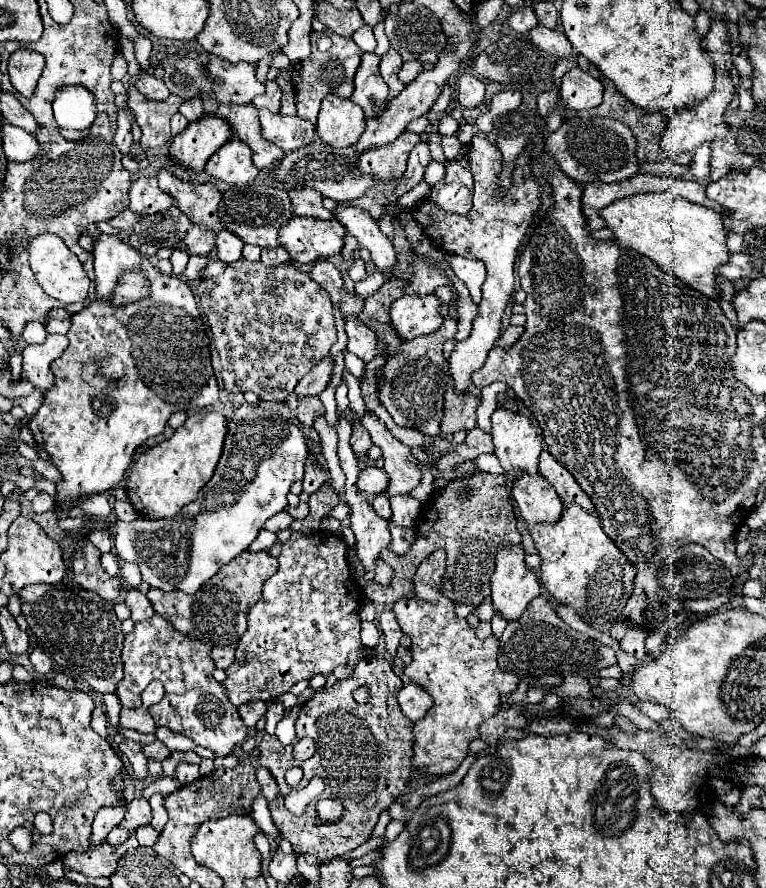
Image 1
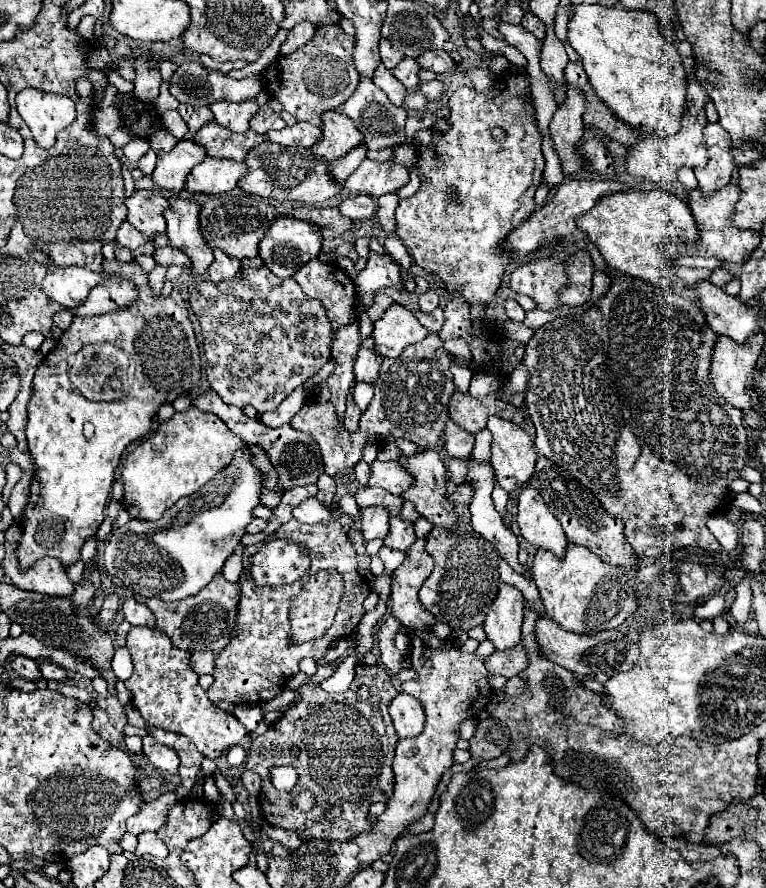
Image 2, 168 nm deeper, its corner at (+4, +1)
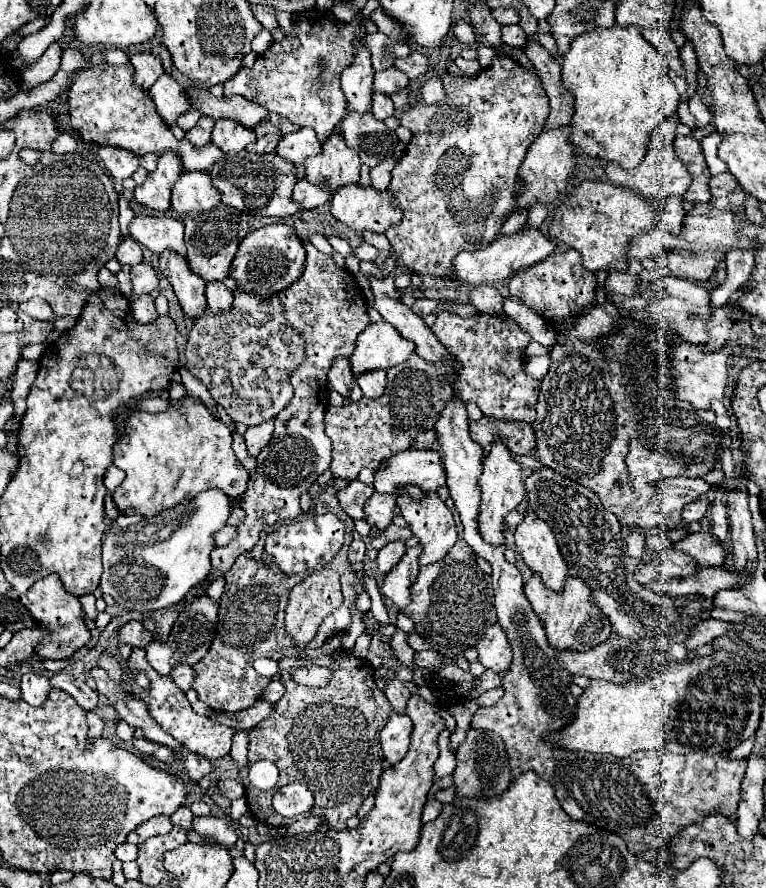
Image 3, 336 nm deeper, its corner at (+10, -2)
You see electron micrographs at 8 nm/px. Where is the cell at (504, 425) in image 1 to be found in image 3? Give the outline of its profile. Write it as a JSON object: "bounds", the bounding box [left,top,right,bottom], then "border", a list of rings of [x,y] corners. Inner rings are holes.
{"bounds":[479,440,525,544],"border":[[[495,440],[483,464],[483,474],[479,480],[481,488],[481,514],[479,514],[479,532],[491,544],[501,544],[503,538],[503,518],[515,510],[525,500],[525,486],[523,486],[523,468],[515,462],[511,450],[505,442]]]}

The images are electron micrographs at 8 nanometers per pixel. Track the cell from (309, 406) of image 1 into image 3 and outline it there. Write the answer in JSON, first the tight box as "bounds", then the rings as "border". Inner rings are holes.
{"bounds":[325,352,463,480],"border":[[[413,352],[403,364],[387,370],[387,388],[377,400],[363,396],[359,402],[327,406],[325,434],[333,442],[333,460],[329,466],[333,478],[355,480],[363,466],[377,470],[387,458],[411,448],[413,440],[439,420],[445,404],[453,396],[449,376],[455,376],[461,368],[463,364],[459,360],[457,364],[451,364],[449,358],[441,364],[431,364]]]}

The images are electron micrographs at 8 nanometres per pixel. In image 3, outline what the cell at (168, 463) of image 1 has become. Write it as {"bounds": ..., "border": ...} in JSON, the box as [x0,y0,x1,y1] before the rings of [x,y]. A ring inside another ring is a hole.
{"bounds":[113,398,251,520],"border":[[[181,398],[173,400],[173,406],[161,414],[131,414],[113,448],[113,464],[127,474],[113,494],[117,510],[131,516],[139,514],[147,520],[209,488],[219,488],[231,498],[239,498],[247,490],[251,474],[239,464],[231,444],[231,430],[199,402]]]}

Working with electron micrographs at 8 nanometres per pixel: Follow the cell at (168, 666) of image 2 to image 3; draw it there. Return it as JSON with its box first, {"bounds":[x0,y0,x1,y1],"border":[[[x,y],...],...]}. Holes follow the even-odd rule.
{"bounds":[125,646,235,760],"border":[[[135,646],[133,652],[131,652],[131,656],[129,656],[129,660],[127,660],[125,664],[127,664],[129,682],[131,682],[131,694],[133,694],[135,698],[139,698],[139,700],[145,702],[149,714],[153,716],[153,720],[155,720],[165,732],[169,732],[175,740],[179,740],[179,742],[181,742],[183,746],[187,746],[191,752],[195,752],[195,754],[199,754],[199,756],[205,756],[205,758],[209,758],[209,760],[223,758],[225,754],[229,754],[229,750],[231,750],[231,738],[233,738],[235,730],[233,730],[231,726],[219,724],[219,722],[215,722],[215,720],[211,720],[211,718],[207,718],[207,716],[195,714],[195,710],[191,708],[191,704],[189,704],[185,692],[181,692],[181,690],[175,686],[173,678],[171,678],[169,674],[161,676],[159,672],[155,672],[155,670],[151,668],[151,664],[149,664],[147,658],[145,658],[145,648],[137,648],[137,646]],[[139,672],[147,674],[147,678],[149,678],[149,682],[151,682],[151,686],[149,686],[147,690],[143,690],[141,686],[137,686],[137,682],[135,682],[135,676],[137,676]]]}

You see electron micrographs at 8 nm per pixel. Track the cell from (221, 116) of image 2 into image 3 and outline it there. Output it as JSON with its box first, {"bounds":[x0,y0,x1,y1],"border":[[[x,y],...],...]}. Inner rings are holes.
{"bounds":[211,118,255,154],"border":[[[219,118],[215,122],[213,128],[213,138],[211,138],[223,152],[231,154],[231,152],[239,152],[243,150],[247,144],[255,142],[255,130],[253,128],[245,128],[241,124],[237,124],[235,120],[229,118]]]}

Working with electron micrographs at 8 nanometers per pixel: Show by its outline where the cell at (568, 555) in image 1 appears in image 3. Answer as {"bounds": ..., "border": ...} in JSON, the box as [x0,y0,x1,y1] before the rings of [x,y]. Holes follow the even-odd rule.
{"bounds":[525,572,611,650],"border":[[[533,572],[533,576],[525,584],[525,596],[529,598],[533,610],[537,612],[537,616],[545,624],[545,632],[547,632],[549,644],[553,648],[557,648],[557,650],[567,650],[567,648],[589,650],[609,638],[611,622],[603,616],[599,606],[593,602],[591,592],[593,592],[591,586],[585,584],[577,576],[569,576],[565,580],[565,588],[561,592],[553,592],[541,582],[541,576]]]}

